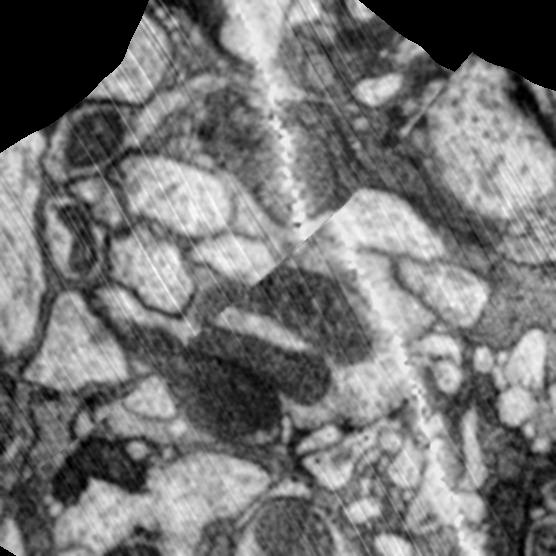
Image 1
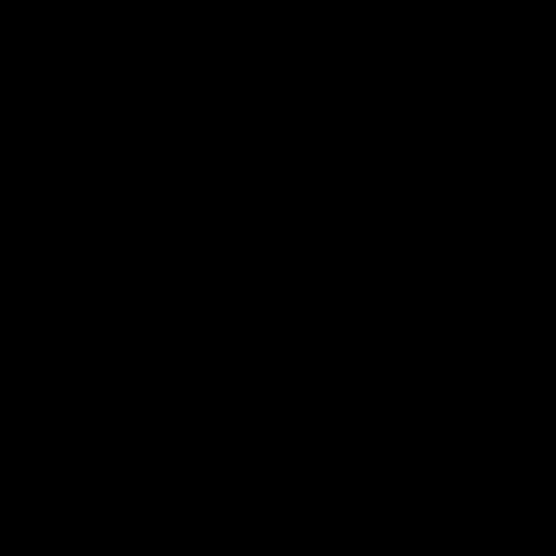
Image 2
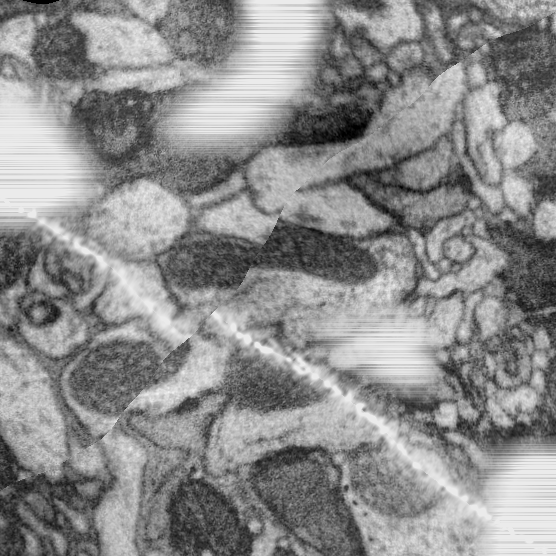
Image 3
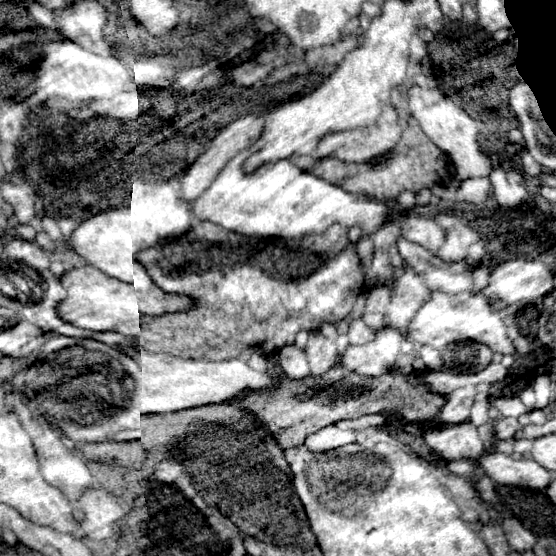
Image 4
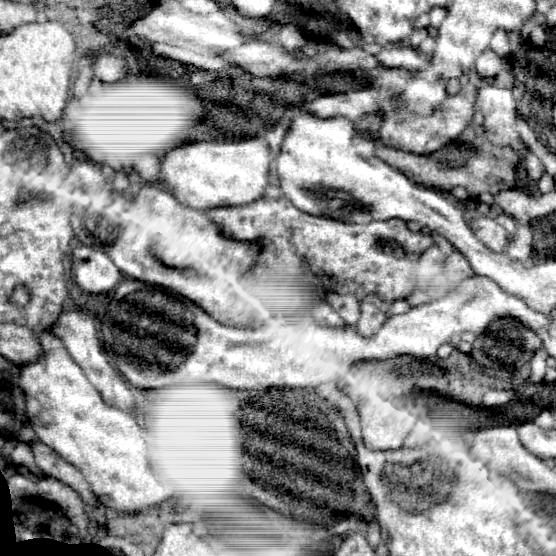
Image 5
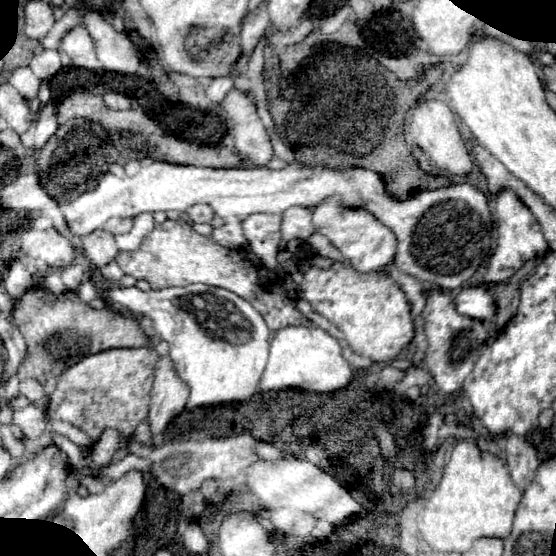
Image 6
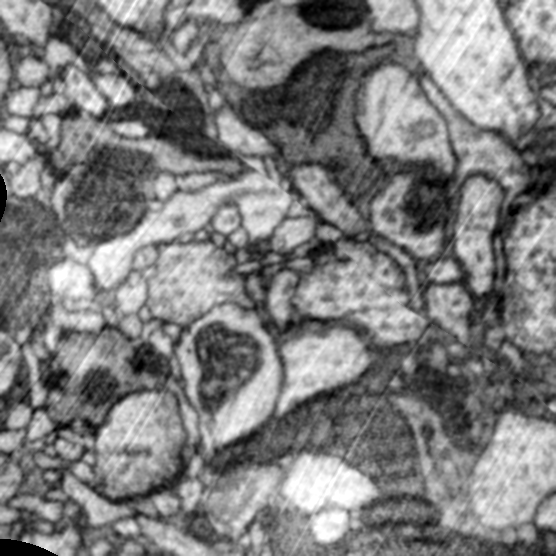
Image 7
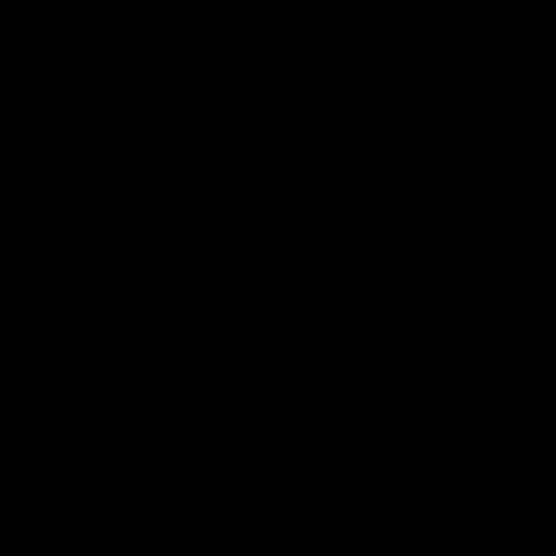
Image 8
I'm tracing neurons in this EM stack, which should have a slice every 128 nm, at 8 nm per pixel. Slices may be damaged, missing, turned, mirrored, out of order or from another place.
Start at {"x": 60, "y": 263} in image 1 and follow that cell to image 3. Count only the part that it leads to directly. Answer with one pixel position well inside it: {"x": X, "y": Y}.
{"x": 66, "y": 334}

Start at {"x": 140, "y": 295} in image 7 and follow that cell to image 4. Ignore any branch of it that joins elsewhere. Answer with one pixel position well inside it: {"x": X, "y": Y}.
{"x": 409, "y": 294}

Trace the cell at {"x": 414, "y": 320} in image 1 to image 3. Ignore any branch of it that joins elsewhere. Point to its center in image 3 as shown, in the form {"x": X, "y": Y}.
{"x": 423, "y": 210}

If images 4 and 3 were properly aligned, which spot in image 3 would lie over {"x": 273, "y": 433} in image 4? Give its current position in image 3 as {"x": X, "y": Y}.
{"x": 328, "y": 425}

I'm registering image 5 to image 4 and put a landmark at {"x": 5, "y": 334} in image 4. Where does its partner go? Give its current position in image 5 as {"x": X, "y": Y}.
{"x": 78, "y": 273}

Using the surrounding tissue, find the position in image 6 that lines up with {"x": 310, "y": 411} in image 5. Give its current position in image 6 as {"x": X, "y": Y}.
{"x": 311, "y": 141}

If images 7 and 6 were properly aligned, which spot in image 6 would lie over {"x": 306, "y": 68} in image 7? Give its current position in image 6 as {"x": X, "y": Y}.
{"x": 347, "y": 90}

